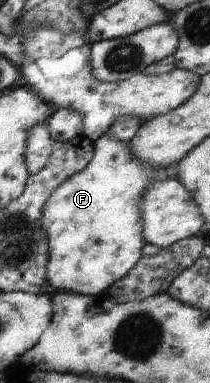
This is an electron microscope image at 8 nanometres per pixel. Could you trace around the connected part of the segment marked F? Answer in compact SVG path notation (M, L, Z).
M102 134L93 142L93 147L93 157L86 168L64 180L46 200L45 208L42 208L40 226L48 238L47 282L62 293L105 295L113 282L124 278L140 260L142 248L146 245L140 216L142 193L152 182L178 178L176 163L164 168L150 168L148 164L138 162L130 154L130 142L118 142L108 134Z

